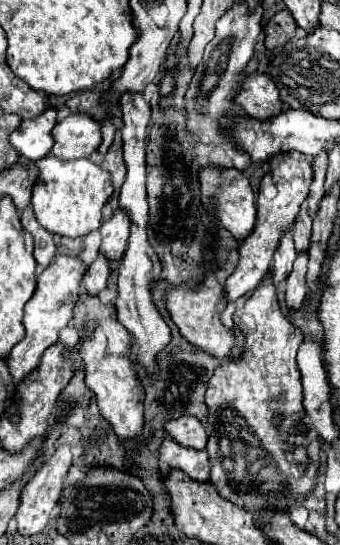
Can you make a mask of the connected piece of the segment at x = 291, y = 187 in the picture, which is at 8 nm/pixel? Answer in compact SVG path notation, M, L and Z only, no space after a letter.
M285 153L277 159L271 159L269 167L271 167L271 171L269 171L271 181L261 181L261 187L259 187L257 227L253 229L253 235L249 235L245 241L241 241L239 265L225 281L225 295L229 301L235 301L237 297L241 297L245 293L251 293L267 277L267 273L271 271L273 253L279 247L279 241L285 235L285 231L293 229L297 213L301 211L301 205L309 195L309 185L313 183L313 167L303 157Z

